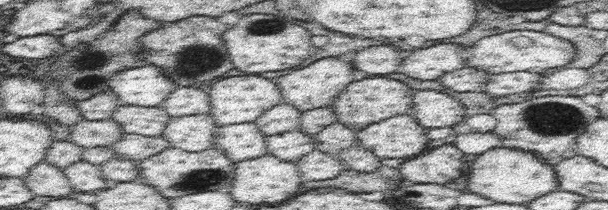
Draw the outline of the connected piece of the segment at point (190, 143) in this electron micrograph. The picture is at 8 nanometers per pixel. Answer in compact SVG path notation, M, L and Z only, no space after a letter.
M210 114L184 115L171 118L161 136L173 148L199 152L214 145L217 127Z

